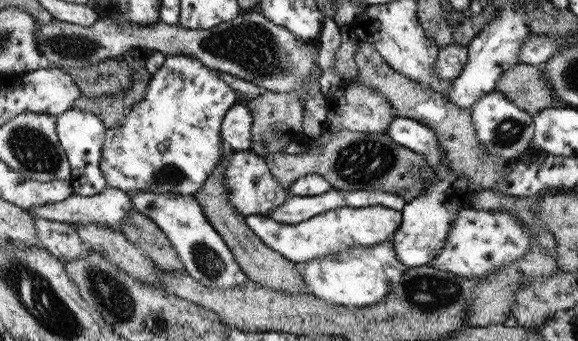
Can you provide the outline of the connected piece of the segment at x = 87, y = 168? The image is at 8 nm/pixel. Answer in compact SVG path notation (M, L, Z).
M79 108L70 109L57 117L58 139L69 158L73 175L70 184L73 186L74 194L81 196L93 196L108 189L105 177L100 169L100 158L107 127L91 112L85 112Z

